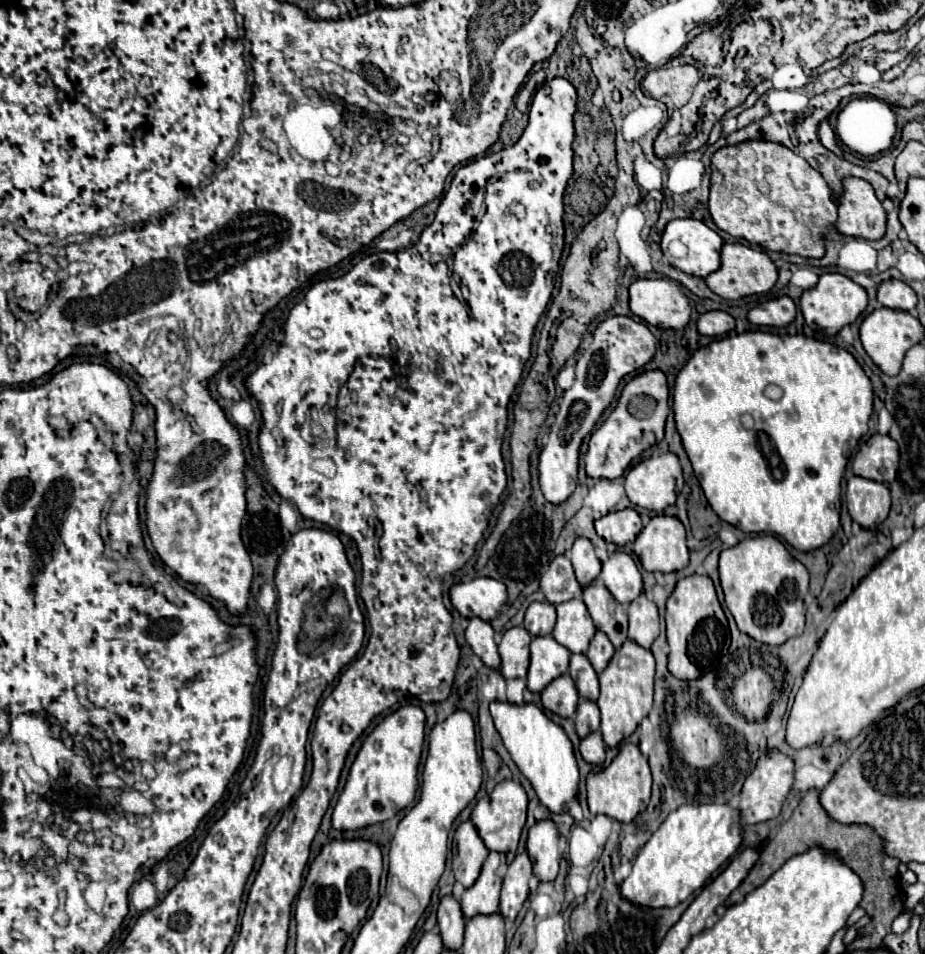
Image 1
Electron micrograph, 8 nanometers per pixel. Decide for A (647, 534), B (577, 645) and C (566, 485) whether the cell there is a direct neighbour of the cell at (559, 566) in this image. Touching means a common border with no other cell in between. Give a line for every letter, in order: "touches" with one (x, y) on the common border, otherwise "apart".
A: apart
B: touches (569, 600)
C: apart

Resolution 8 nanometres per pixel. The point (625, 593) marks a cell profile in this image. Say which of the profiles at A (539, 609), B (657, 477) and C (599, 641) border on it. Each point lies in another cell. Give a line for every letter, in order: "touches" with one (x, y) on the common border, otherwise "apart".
A: apart
B: apart
C: apart

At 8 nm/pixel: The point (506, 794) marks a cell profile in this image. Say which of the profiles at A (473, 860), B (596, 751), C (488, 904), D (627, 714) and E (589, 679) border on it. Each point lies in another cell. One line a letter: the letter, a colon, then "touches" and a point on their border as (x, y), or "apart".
A: touches (479, 835)
B: apart
C: touches (497, 852)
D: apart
E: apart

